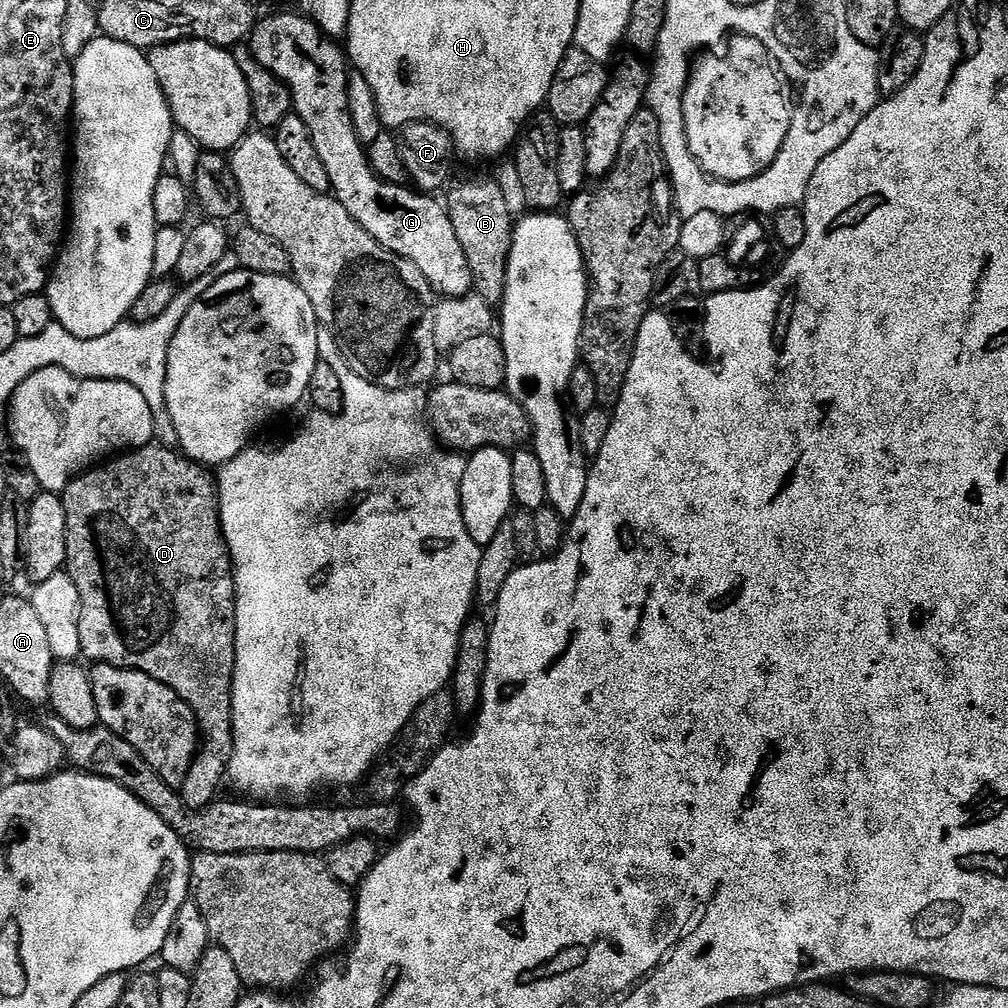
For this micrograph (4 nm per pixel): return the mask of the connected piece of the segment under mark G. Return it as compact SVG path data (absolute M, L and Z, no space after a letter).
M280 12L277 16L257 19L252 29L250 45L251 59L261 64L272 76L277 76L292 91L294 110L306 122L306 130L314 138L314 146L318 150L318 158L322 158L326 166L326 174L330 174L330 189L336 200L366 234L370 234L386 250L398 254L404 260L414 262L418 270L426 278L433 293L441 297L466 296L473 291L470 266L466 262L466 254L462 254L462 246L458 243L458 234L454 234L454 222L450 222L447 207L440 204L431 195L402 184L391 184L377 176L368 160L365 145L358 142L358 134L354 134L354 122L350 122L348 109L348 74L350 60L345 49L340 48L335 39L325 36L307 15L295 16L292 12Z

